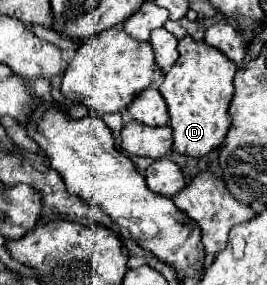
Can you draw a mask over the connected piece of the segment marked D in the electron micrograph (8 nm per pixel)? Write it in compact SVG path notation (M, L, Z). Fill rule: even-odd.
M216 22L206 30L204 42L196 42L190 36L184 36L178 44L180 58L176 64L166 72L164 82L158 86L160 94L164 96L168 104L168 114L170 114L170 128L174 132L174 146L172 150L186 154L186 156L204 156L212 148L218 148L222 140L226 138L230 120L228 120L228 104L234 94L232 78L236 72L234 62L244 60L244 50L246 42L244 38L228 24L228 22Z

